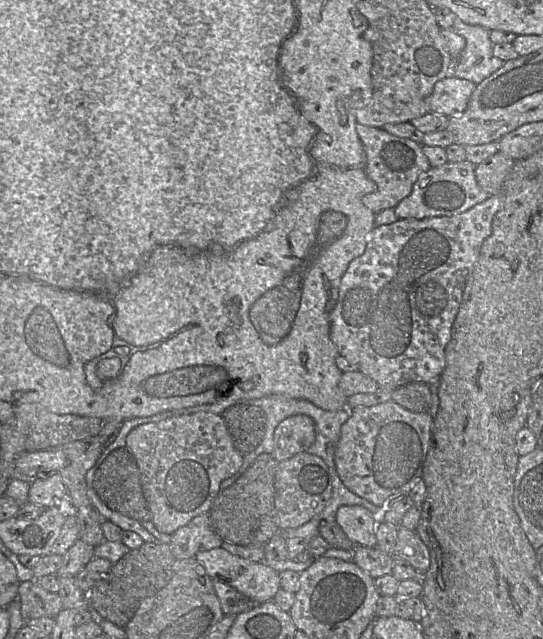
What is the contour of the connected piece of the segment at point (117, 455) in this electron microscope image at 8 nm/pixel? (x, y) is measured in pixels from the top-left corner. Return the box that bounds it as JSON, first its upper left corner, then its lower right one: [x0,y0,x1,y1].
[85,413,181,545]

